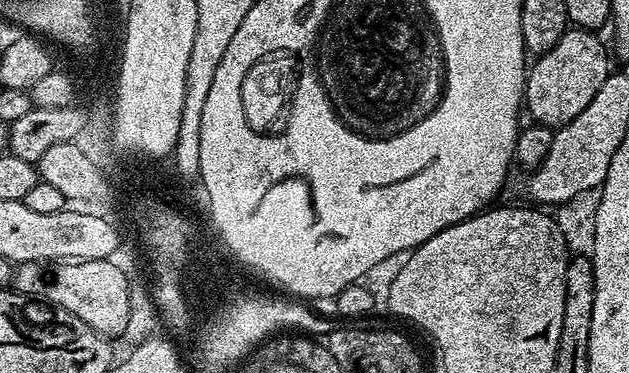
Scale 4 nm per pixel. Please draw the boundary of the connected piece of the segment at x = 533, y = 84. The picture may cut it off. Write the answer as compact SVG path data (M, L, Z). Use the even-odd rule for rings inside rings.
M568 27L553 50L542 53L532 68L530 65L525 76L525 108L531 111L534 123L558 130L593 102L613 68L607 61L606 46L595 36L598 35L586 28Z

